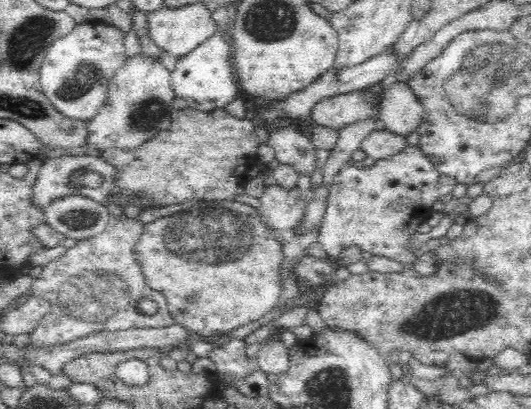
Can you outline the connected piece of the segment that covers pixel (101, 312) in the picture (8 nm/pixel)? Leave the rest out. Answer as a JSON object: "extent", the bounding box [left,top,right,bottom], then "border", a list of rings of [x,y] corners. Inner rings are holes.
{"extent":[26,214,174,348],"border":[[[125,214],[120,219],[112,217],[106,231],[99,236],[80,241],[74,248],[70,248],[66,255],[59,260],[50,262],[43,267],[42,276],[36,279],[32,289],[28,292],[32,298],[42,298],[50,303],[50,312],[42,318],[42,322],[28,334],[30,343],[26,348],[44,348],[73,342],[78,338],[90,336],[98,331],[119,331],[130,328],[164,328],[174,324],[174,318],[170,315],[166,297],[160,291],[155,291],[145,284],[144,274],[138,260],[135,249],[142,237],[145,225],[140,218],[129,219]],[[148,297],[158,303],[158,312],[153,317],[142,314],[136,303],[142,298]]]}

